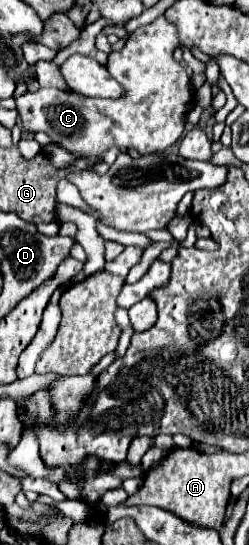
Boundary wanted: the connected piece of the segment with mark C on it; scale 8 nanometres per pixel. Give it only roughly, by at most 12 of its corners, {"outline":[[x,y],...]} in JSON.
{"outline":[[164,16],[108,72],[116,100],[40,88],[16,98],[24,130],[90,164],[116,146],[164,152],[192,92]]}

